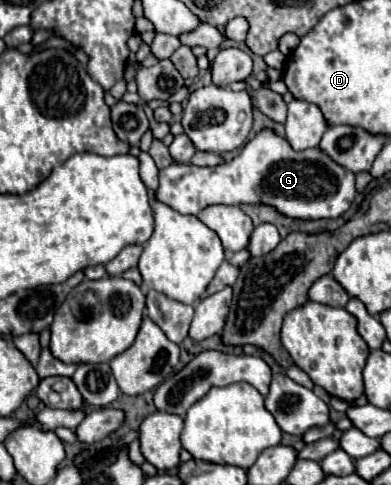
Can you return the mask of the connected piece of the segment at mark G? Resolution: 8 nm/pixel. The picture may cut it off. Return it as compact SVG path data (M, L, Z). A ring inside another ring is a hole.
M263 129L259 131L245 147L243 151L229 163L217 165L217 167L195 167L195 165L175 165L175 167L165 167L159 171L159 189L157 189L157 199L171 209L185 213L185 215L197 215L201 209L223 203L223 205L269 205L281 211L281 215L291 217L291 219L337 219L343 215L355 197L355 173L345 171L339 163L329 159L325 151L319 147L305 149L305 151L293 151L289 147L289 141L275 133L273 129Z

